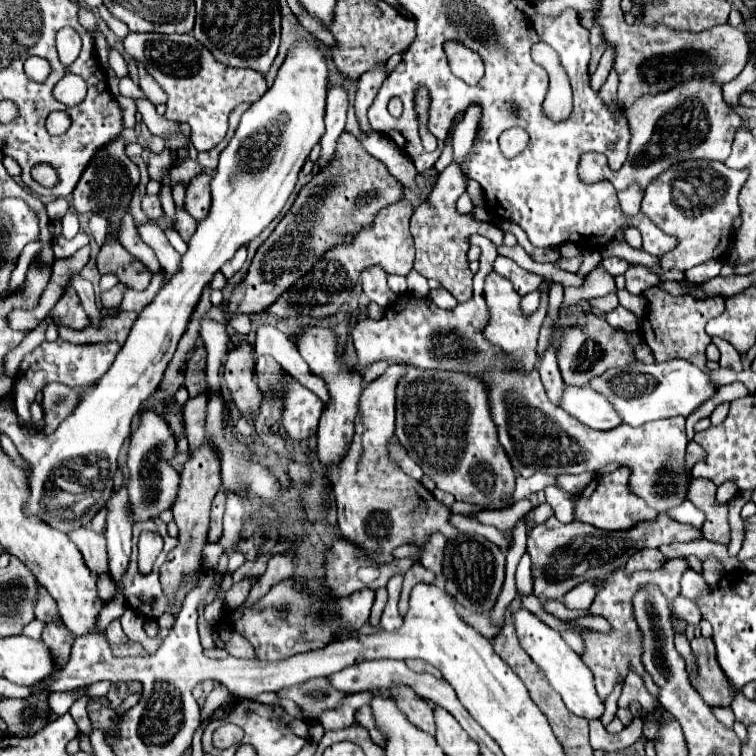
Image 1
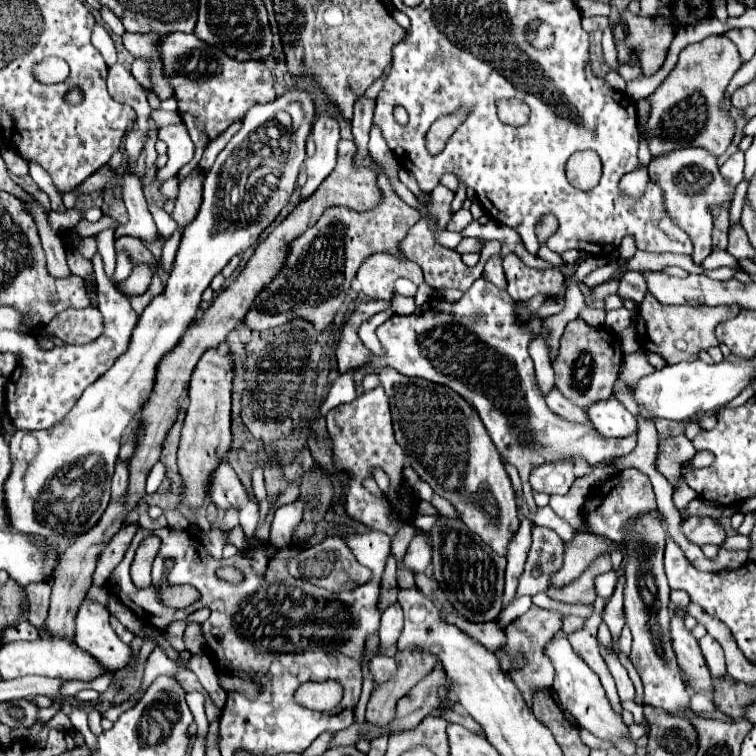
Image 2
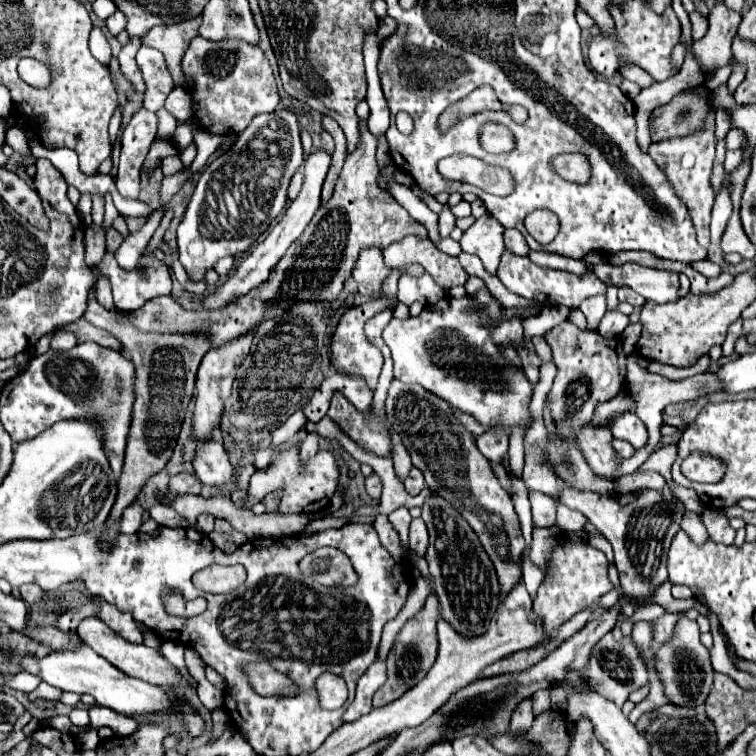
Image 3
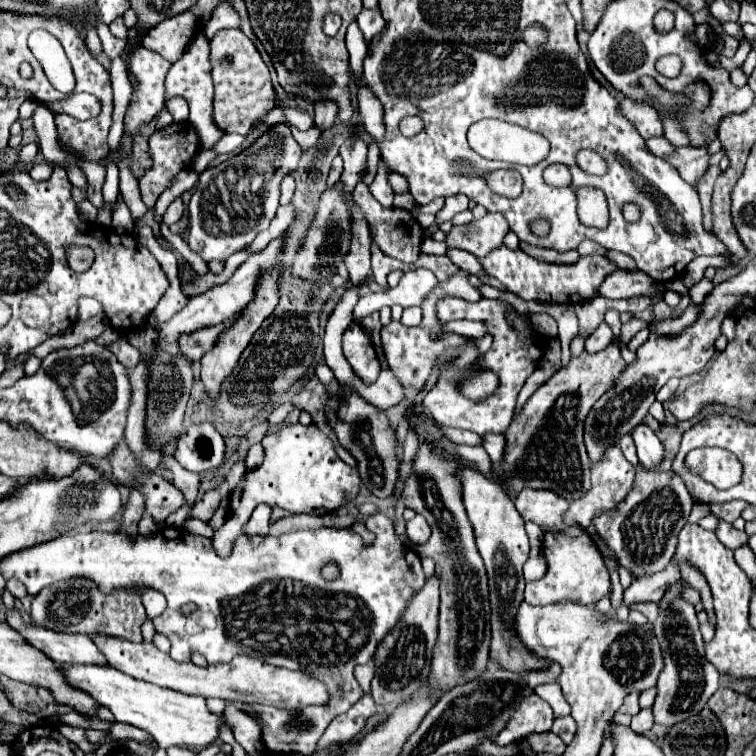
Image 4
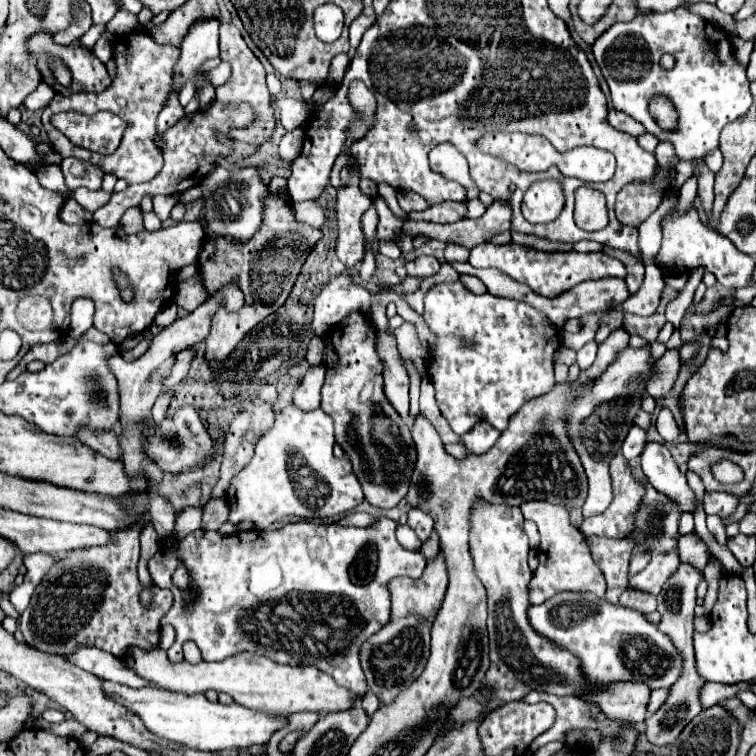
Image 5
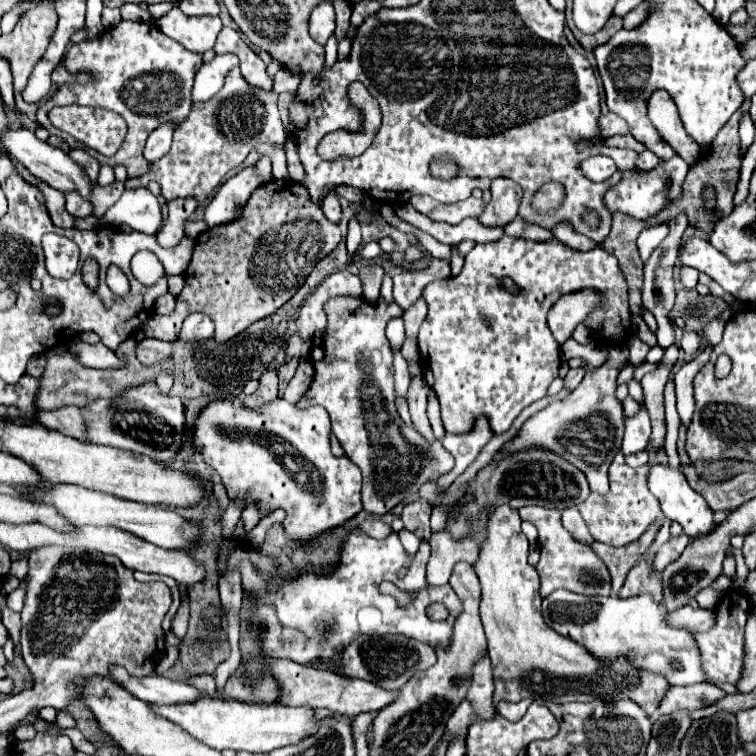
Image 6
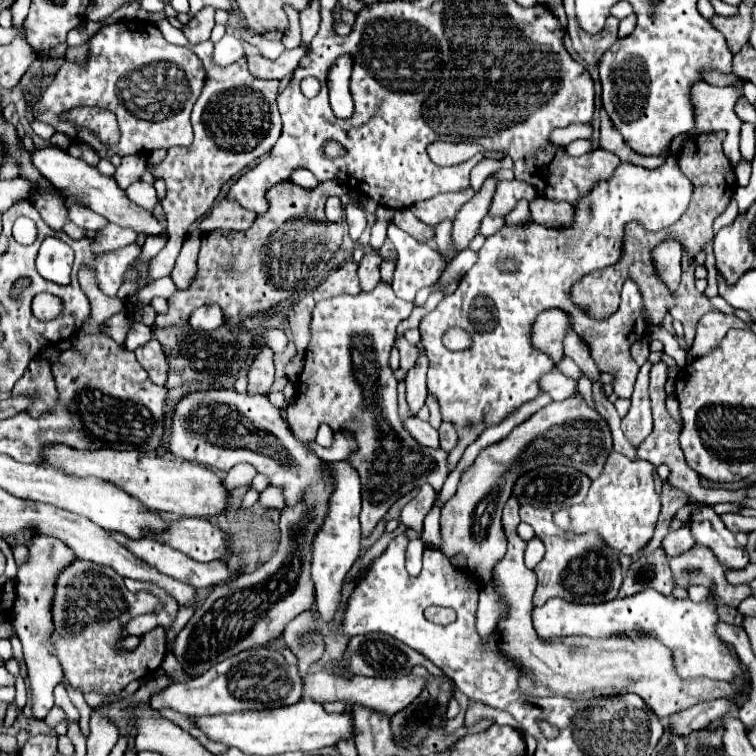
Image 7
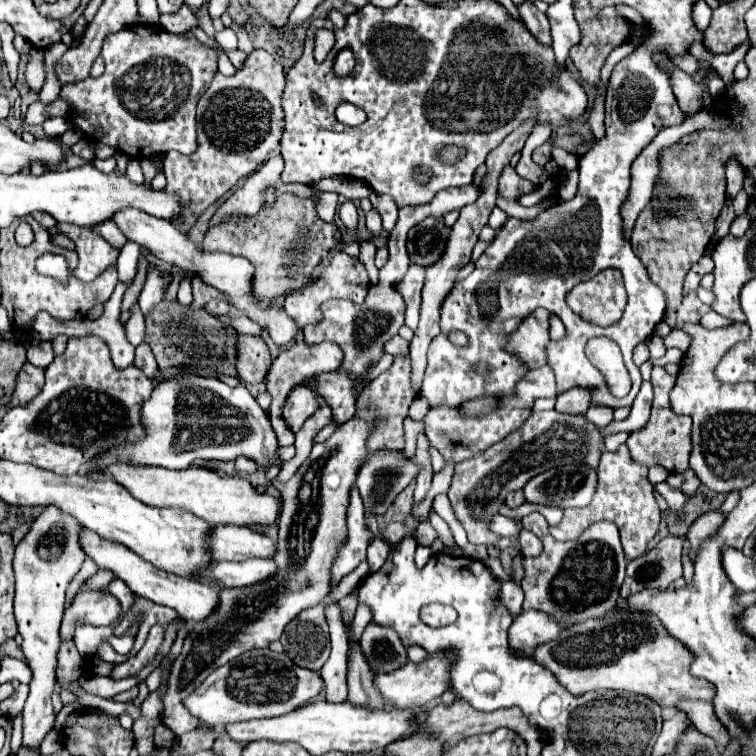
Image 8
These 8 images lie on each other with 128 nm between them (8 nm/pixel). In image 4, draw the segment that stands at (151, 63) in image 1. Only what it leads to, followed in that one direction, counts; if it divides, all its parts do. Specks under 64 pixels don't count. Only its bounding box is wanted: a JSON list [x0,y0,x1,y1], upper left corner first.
[212,28,274,134]

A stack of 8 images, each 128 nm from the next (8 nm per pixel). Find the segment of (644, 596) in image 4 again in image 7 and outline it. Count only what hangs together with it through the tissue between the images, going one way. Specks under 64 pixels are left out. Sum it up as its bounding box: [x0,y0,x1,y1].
[662,526,696,558]

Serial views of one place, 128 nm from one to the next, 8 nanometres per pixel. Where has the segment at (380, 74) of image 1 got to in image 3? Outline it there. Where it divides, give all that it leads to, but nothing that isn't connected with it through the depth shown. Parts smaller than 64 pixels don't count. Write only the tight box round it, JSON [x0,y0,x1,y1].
[130,122,428,346]

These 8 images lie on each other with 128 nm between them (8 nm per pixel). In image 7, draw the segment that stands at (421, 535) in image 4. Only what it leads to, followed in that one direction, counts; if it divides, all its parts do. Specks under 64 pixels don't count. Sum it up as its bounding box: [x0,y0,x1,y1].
[400,484,436,532]

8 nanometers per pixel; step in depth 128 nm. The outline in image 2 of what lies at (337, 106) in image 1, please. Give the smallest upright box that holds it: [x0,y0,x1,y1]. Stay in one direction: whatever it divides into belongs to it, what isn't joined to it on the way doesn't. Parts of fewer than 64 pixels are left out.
[300,114,340,200]

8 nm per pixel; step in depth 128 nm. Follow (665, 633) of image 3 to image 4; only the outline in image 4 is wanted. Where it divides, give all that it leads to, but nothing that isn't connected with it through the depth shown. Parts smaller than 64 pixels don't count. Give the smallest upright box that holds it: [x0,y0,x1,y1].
[630,604,658,626]

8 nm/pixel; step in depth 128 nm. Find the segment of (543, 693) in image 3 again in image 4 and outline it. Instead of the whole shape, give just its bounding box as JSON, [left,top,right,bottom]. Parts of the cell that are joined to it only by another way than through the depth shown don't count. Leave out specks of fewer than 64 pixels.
[492,694,552,746]

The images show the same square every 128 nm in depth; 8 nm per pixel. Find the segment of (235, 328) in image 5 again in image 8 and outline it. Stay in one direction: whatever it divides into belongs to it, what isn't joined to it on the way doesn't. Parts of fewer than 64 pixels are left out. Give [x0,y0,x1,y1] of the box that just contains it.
[190,194,340,310]

